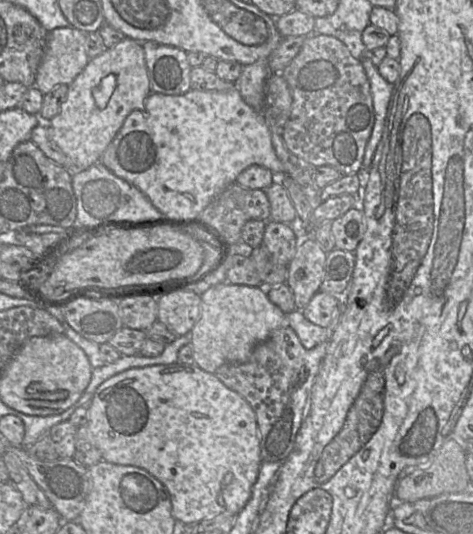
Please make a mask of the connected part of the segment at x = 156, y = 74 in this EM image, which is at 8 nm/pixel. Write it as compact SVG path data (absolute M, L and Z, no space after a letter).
M153 41L142 44L152 92L182 95L191 89L187 52Z

